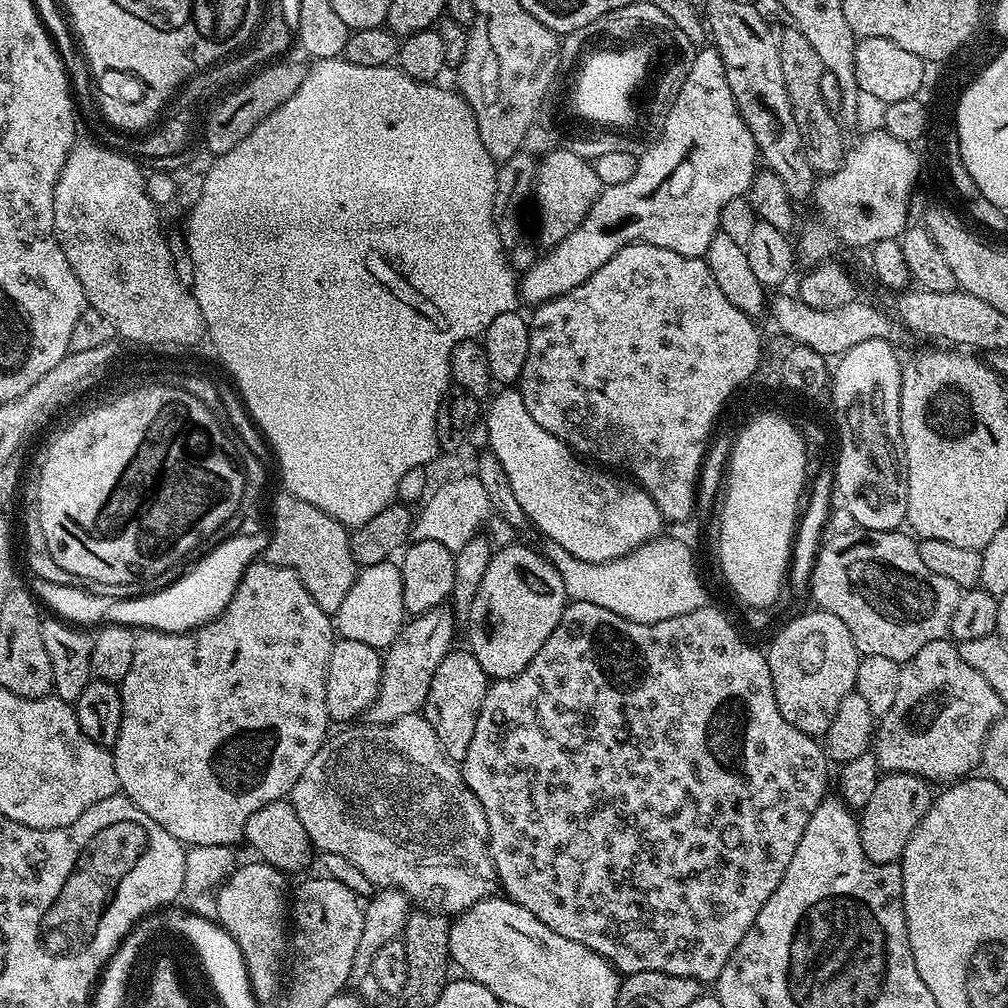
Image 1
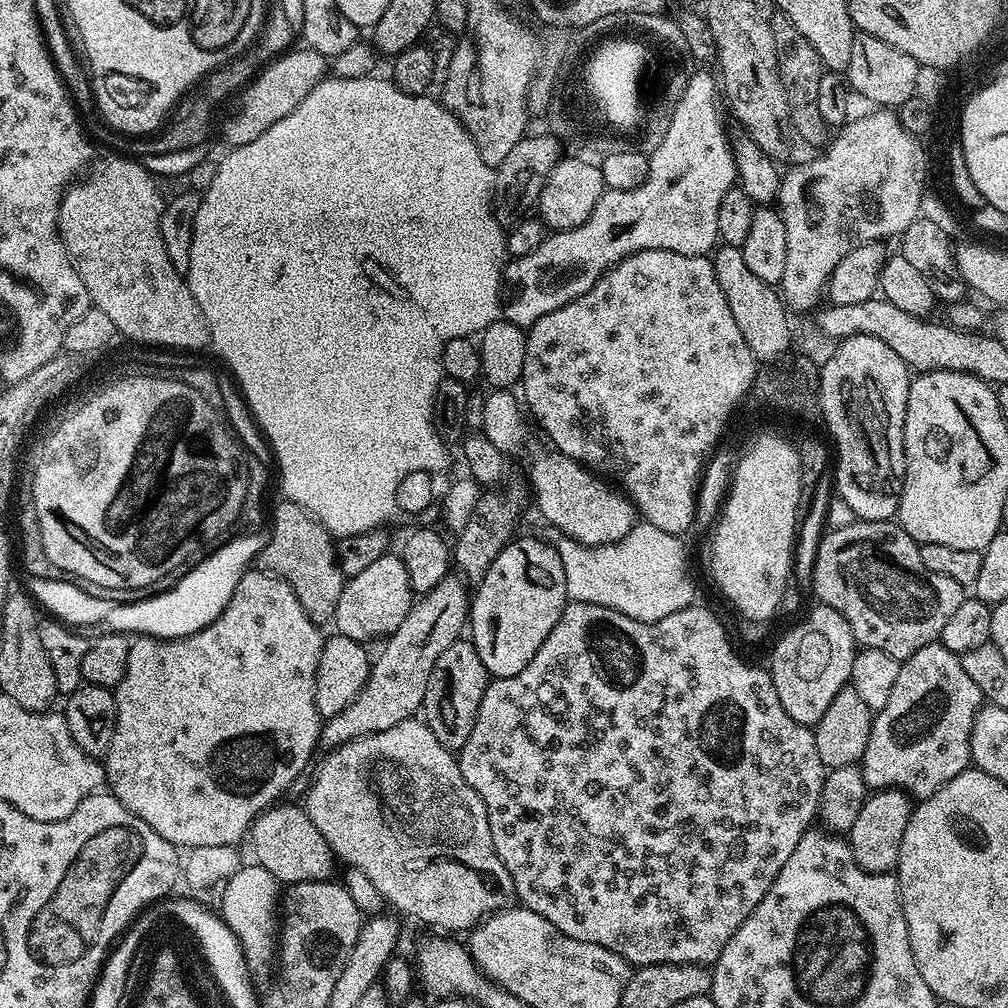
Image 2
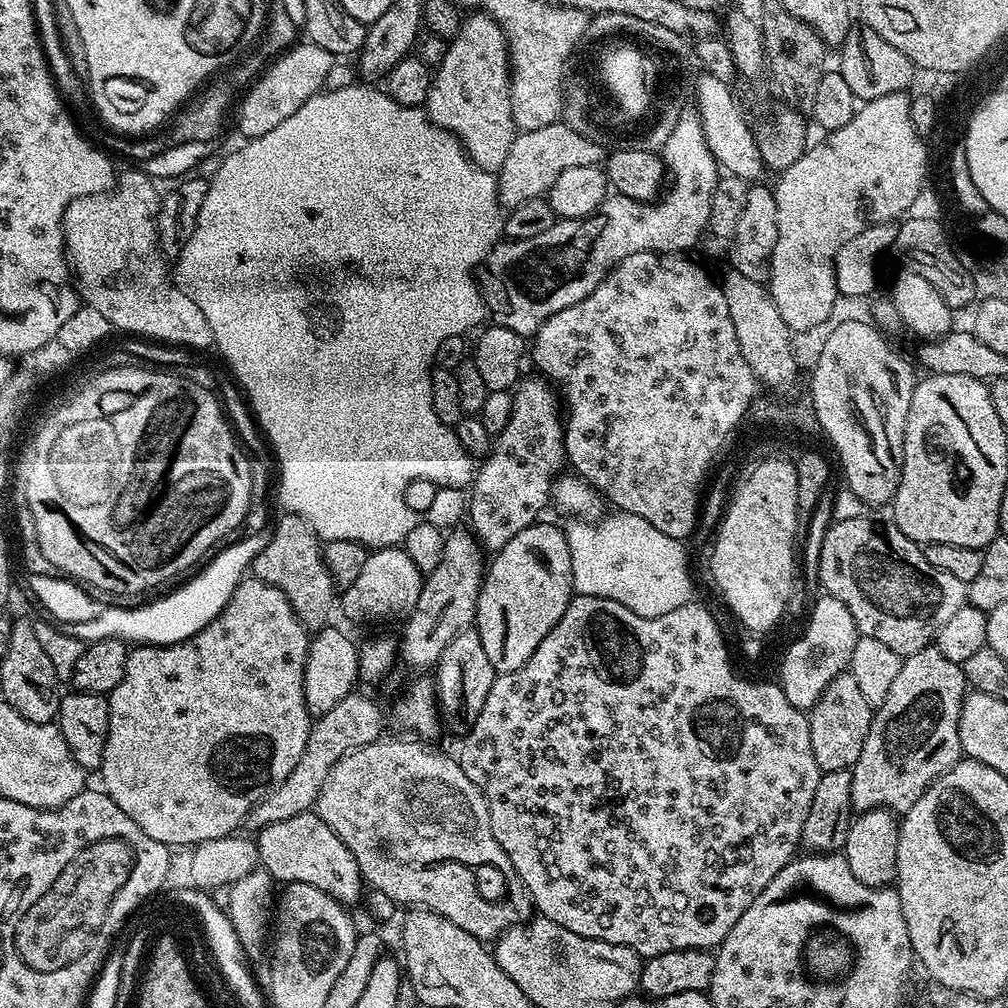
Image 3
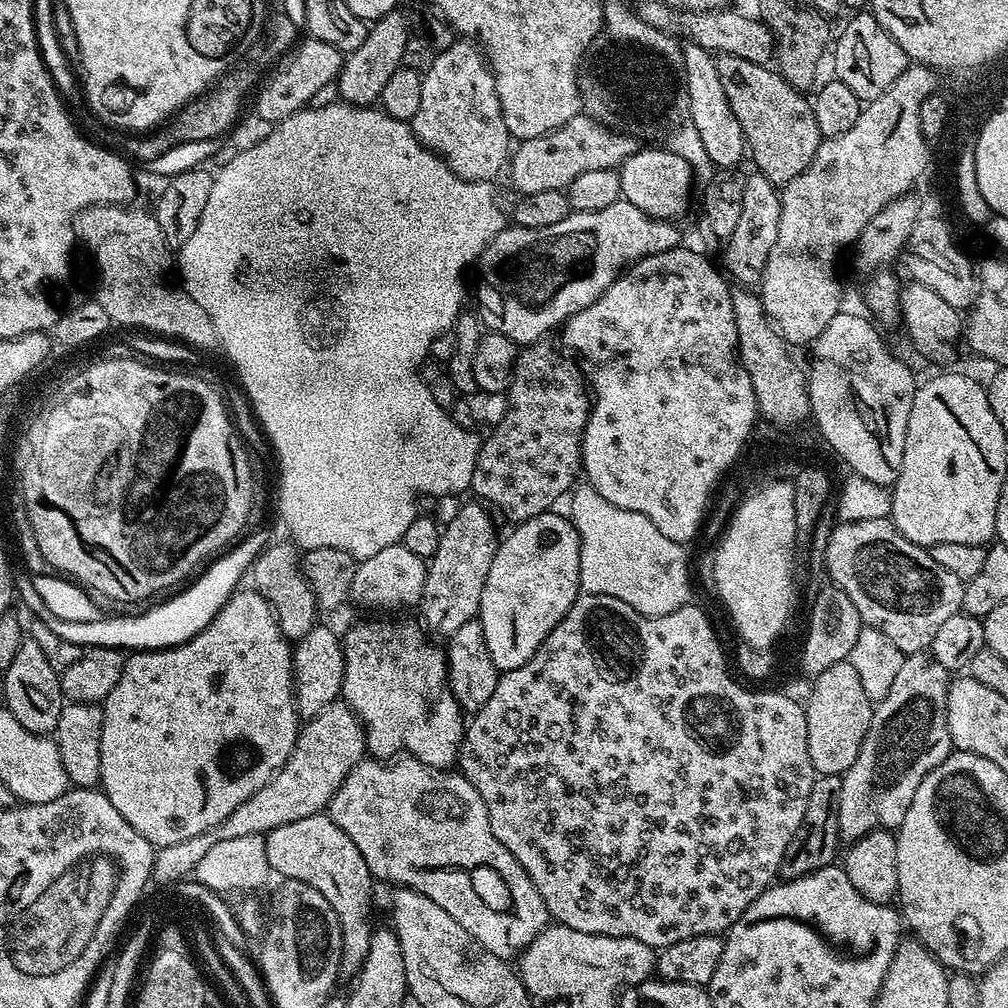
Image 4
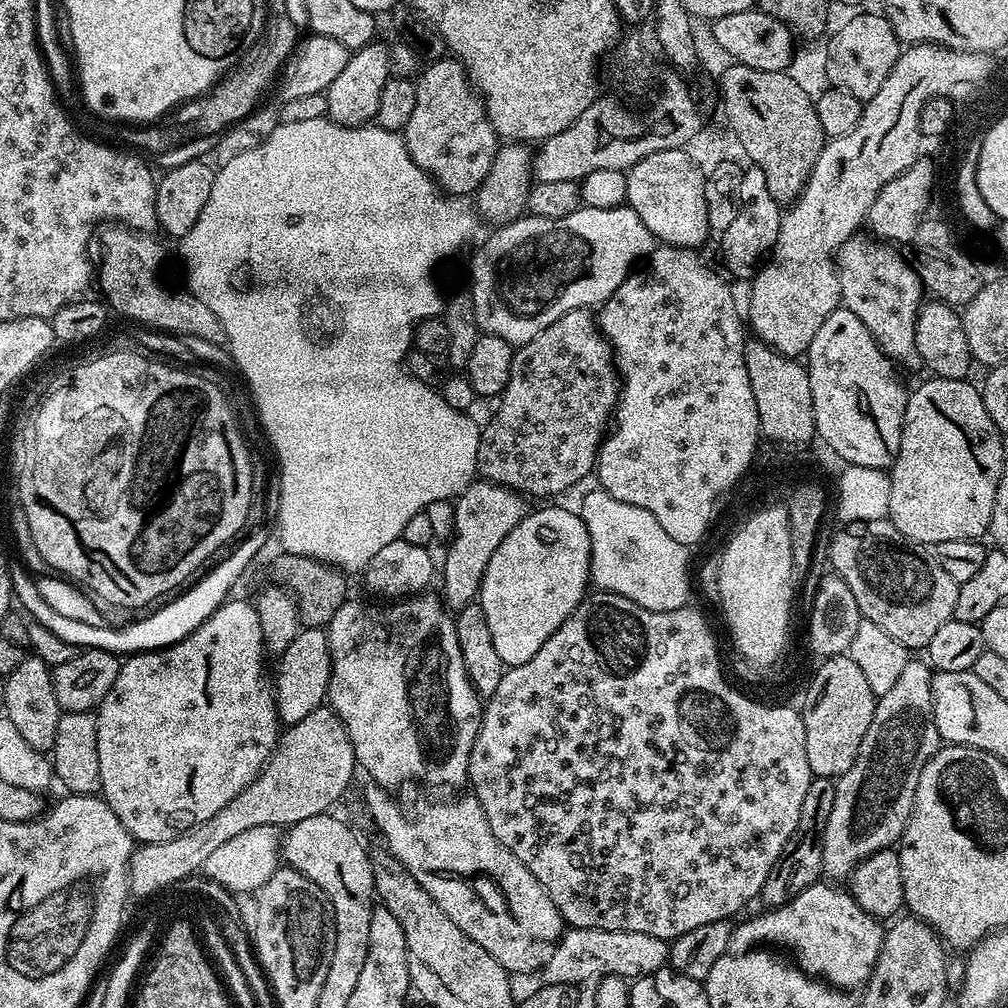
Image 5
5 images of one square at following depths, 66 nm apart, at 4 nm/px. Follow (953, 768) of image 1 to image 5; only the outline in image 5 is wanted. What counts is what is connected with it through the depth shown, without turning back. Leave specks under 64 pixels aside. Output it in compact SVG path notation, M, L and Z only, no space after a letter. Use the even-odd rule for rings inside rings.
M909 659L898 682L878 697L870 730L866 730L866 738L858 746L854 766L836 780L834 807L822 844L823 875L829 881L847 881L867 856L899 841L912 813L924 764L942 746L932 707L934 672L920 660Z

